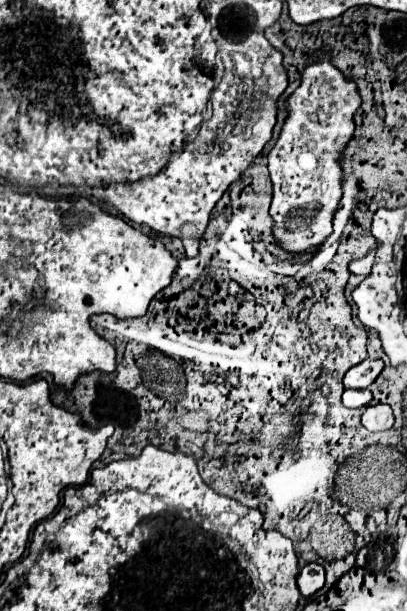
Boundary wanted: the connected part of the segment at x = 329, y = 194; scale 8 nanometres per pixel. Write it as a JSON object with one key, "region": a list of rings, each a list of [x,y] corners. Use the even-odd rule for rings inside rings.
{"region":[[[314,53],[312,59],[316,63],[310,63],[304,71],[302,71],[302,85],[290,95],[288,99],[288,119],[284,123],[284,129],[280,133],[280,139],[278,143],[274,145],[274,149],[268,153],[268,169],[270,169],[270,177],[272,177],[272,185],[274,185],[274,199],[272,199],[272,205],[270,205],[270,217],[274,219],[274,227],[272,227],[272,233],[274,233],[274,239],[276,239],[276,245],[286,251],[286,253],[302,253],[310,247],[316,247],[320,245],[330,233],[332,233],[332,217],[338,209],[338,203],[340,203],[340,197],[342,197],[342,169],[340,169],[340,153],[344,149],[344,145],[352,139],[354,135],[354,113],[356,109],[360,107],[360,95],[358,95],[358,89],[356,89],[356,83],[352,83],[350,79],[346,79],[336,67],[332,67],[330,63],[330,53]]]}

